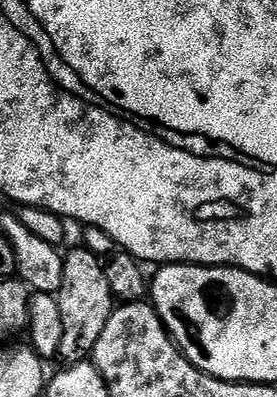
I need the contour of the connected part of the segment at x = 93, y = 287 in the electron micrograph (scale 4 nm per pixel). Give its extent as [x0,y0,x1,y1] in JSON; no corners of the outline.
[56,246,115,365]

